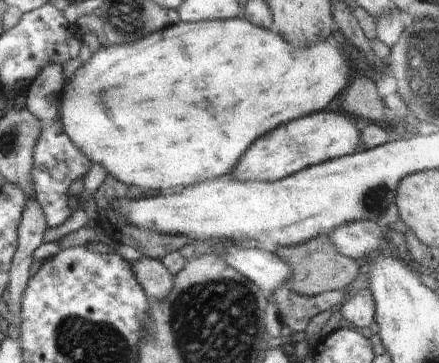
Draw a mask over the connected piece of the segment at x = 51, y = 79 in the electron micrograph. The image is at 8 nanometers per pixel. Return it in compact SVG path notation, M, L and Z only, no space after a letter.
M50 63L38 73L27 91L26 109L36 119L56 119L60 113L60 97L64 81L63 66L60 63Z

